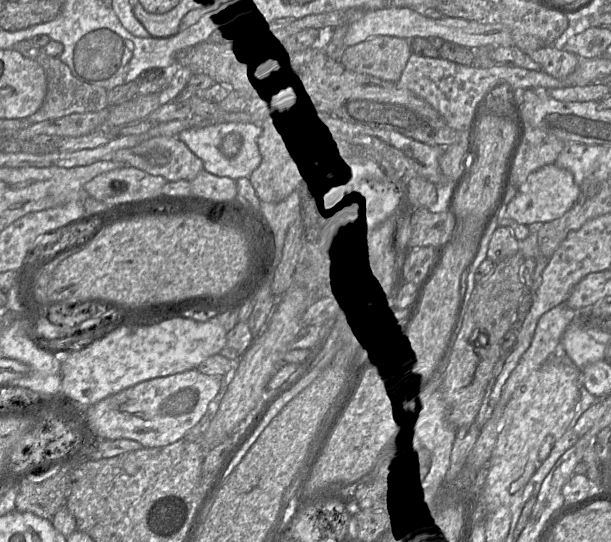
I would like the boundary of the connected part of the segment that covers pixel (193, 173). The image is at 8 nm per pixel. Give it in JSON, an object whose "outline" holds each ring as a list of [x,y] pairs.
{"outline":[[[154,137],[135,147],[120,149],[114,153],[112,161],[162,176],[167,181],[192,181],[204,169],[201,159],[178,137]]]}

